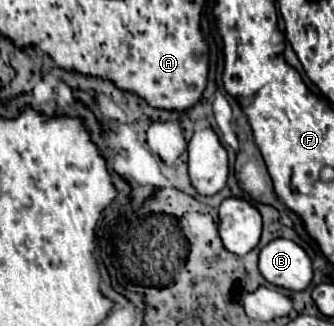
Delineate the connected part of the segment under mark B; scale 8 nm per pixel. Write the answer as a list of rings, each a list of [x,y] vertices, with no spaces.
[[[274,239],[260,249],[262,277],[288,291],[304,291],[312,281],[312,263],[302,247],[288,239]]]

